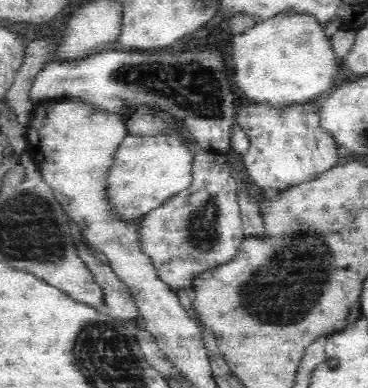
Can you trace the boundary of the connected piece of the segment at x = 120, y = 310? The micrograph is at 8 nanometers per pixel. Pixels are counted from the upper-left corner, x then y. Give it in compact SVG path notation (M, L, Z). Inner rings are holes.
M73 243L79 250L79 257L85 261L89 271L94 274L95 282L103 291L103 309L125 324L135 323L139 314L129 286L119 280L119 277L111 269L111 265L107 266L107 264L97 260L87 244Z

